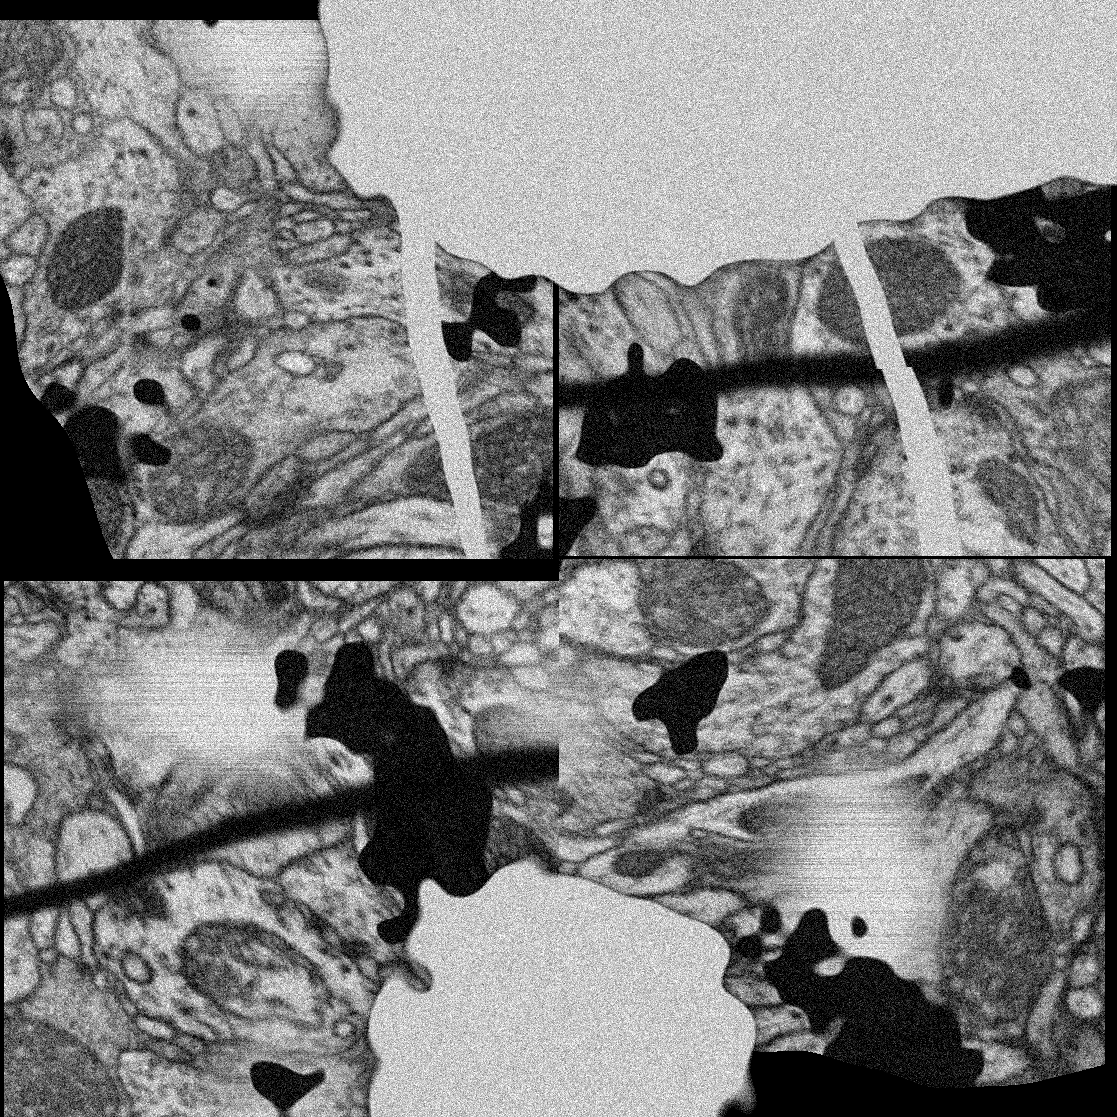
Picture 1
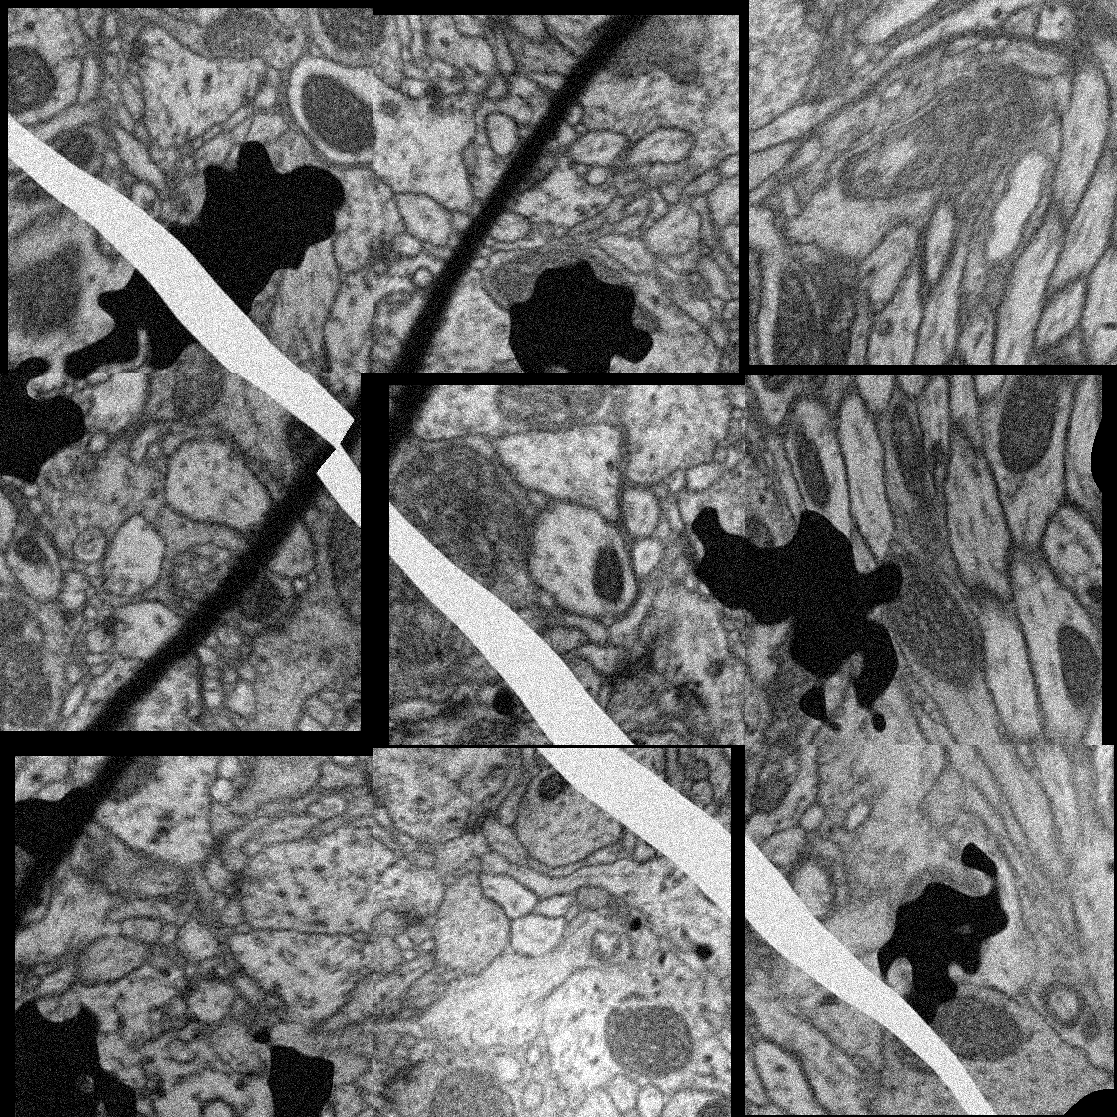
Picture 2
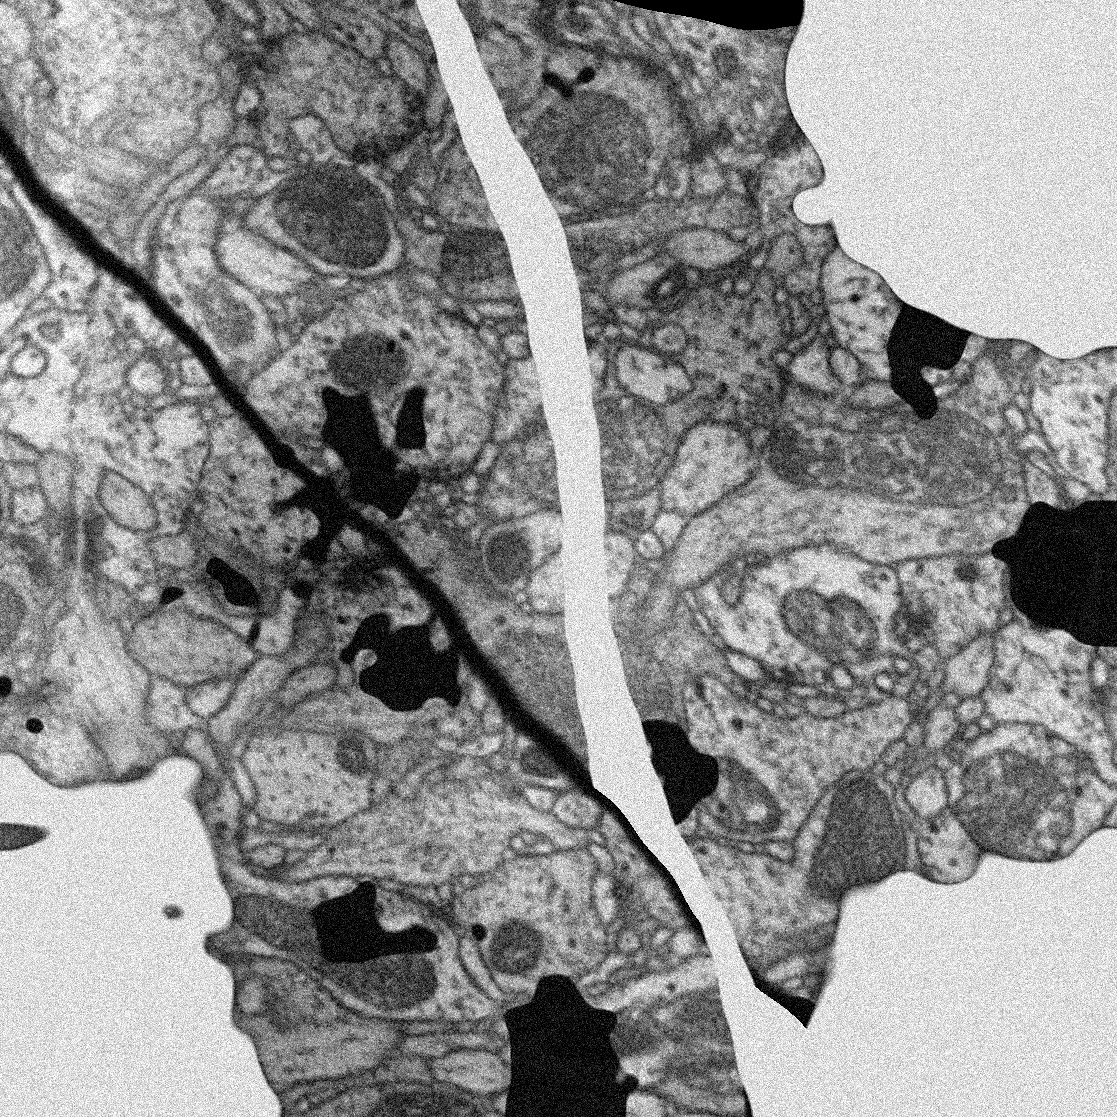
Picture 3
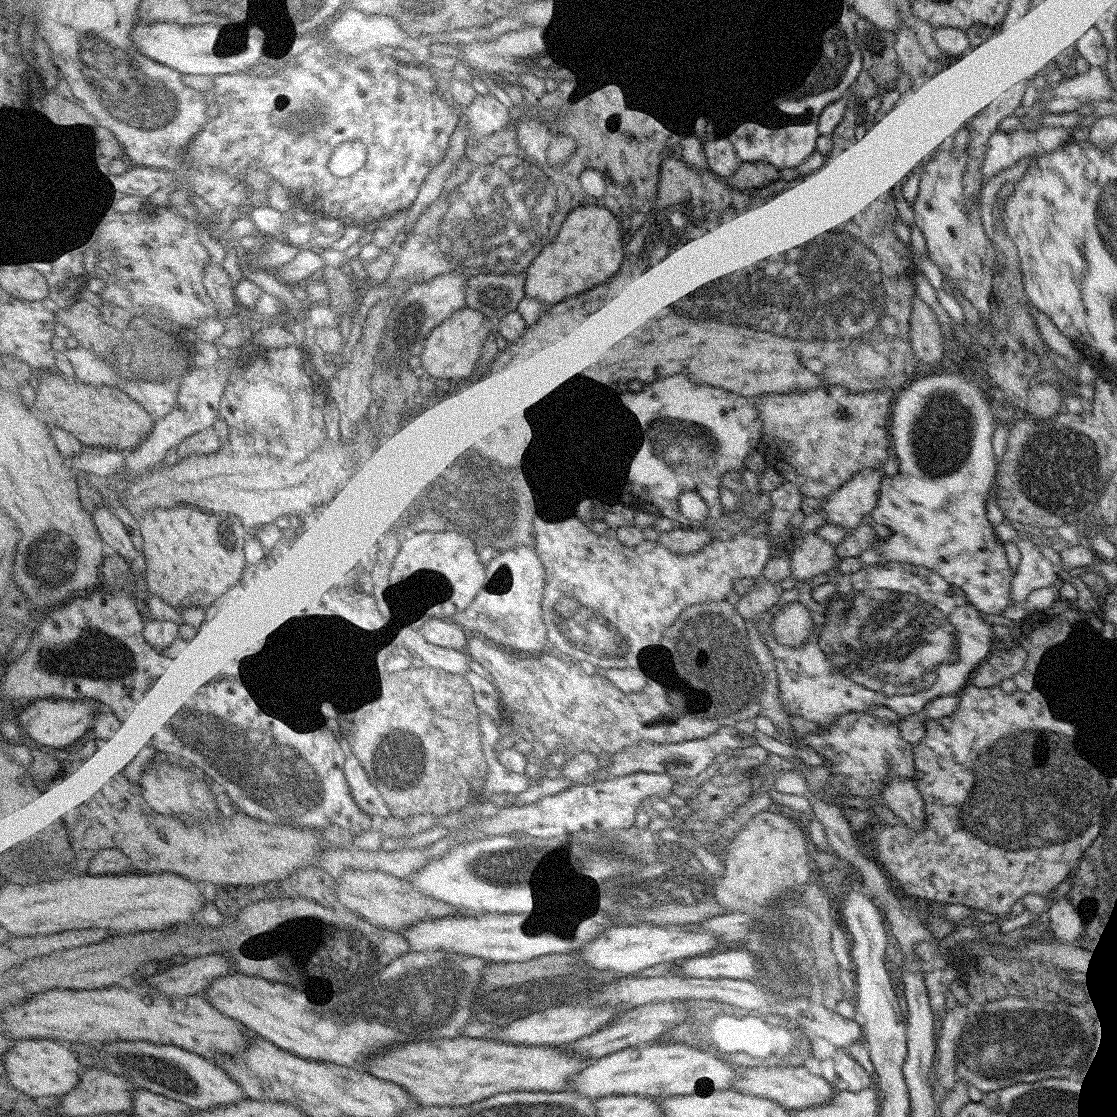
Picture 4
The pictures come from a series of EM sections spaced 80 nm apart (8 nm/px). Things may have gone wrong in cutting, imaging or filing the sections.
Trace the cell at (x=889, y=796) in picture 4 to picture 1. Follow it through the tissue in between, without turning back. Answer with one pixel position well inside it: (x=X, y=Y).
(x=1087, y=621)

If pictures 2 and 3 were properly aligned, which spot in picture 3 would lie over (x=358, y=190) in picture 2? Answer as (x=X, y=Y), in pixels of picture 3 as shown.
(x=982, y=590)

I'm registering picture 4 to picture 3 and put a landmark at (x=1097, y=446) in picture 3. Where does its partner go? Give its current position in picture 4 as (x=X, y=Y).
(x=980, y=266)

